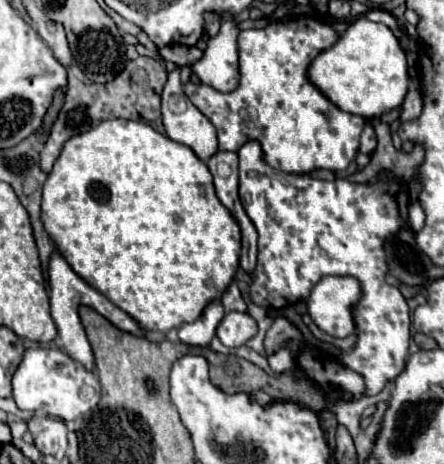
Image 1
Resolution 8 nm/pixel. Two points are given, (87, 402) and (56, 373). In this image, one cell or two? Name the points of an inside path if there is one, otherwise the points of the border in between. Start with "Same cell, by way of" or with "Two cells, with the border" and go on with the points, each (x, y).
Same cell, by way of (79, 402)

